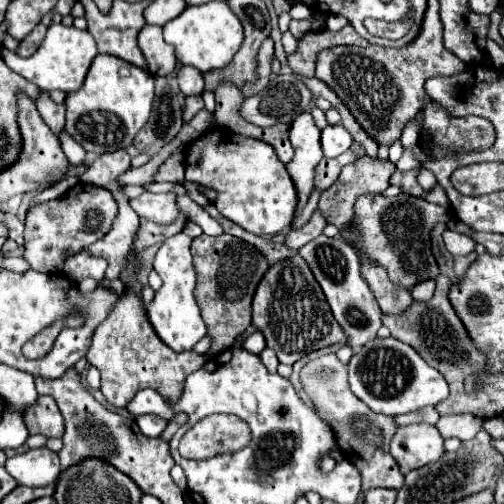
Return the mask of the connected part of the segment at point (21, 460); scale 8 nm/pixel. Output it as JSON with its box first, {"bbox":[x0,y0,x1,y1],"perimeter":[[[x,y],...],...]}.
{"bbox":[4,446,60,486],"perimeter":[[[46,446],[8,458],[4,466],[20,484],[28,486],[48,486],[60,474],[58,454]]]}

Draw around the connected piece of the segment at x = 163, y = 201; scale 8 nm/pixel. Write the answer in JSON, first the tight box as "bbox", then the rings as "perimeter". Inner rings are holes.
{"bbox":[130,194,178,226],"perimeter":[[[148,194],[130,200],[130,206],[140,218],[146,218],[154,224],[168,226],[176,220],[178,208],[176,208],[176,196],[174,194]]]}

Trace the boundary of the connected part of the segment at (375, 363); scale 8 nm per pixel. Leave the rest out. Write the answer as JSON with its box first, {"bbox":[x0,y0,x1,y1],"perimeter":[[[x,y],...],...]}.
{"bbox":[348,338,448,416],"perimeter":[[[376,338],[364,348],[358,348],[348,362],[350,390],[374,412],[398,416],[416,412],[426,406],[436,406],[448,396],[448,382],[408,344],[396,338]]]}

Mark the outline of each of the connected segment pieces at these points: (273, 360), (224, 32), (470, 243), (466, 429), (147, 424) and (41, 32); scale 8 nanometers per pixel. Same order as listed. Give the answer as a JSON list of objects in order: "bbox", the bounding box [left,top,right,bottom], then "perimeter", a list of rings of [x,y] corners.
[{"bbox":[260,348,278,374],"perimeter":[[[264,348],[264,350],[260,352],[260,360],[264,362],[264,366],[266,366],[266,370],[268,370],[270,374],[274,374],[274,372],[276,372],[278,358],[276,358],[276,354],[274,354],[270,348]]]},{"bbox":[164,2,242,72],"perimeter":[[[226,2],[188,6],[178,18],[164,24],[164,40],[176,48],[176,58],[180,64],[194,66],[202,72],[212,72],[226,68],[232,62],[242,44],[242,24]]]},{"bbox":[444,230,476,256],"perimeter":[[[452,230],[444,232],[444,244],[452,256],[466,256],[466,254],[474,252],[474,248],[476,248],[476,242],[470,236],[464,236],[464,234],[458,234]]]},{"bbox":[436,414,484,442],"perimeter":[[[450,414],[450,416],[442,416],[436,426],[444,438],[456,436],[466,442],[466,440],[472,440],[482,430],[482,424],[484,420],[472,414]]]},{"bbox":[136,414,166,436],"perimeter":[[[146,414],[146,416],[138,416],[136,418],[136,424],[140,426],[140,430],[146,434],[146,436],[158,436],[164,428],[166,428],[166,420],[158,418],[158,416],[152,416],[152,414]]]},{"bbox":[16,22,47,57],"perimeter":[[[41,22],[36,26],[34,30],[24,39],[21,41],[16,54],[21,57],[30,57],[36,50],[39,48],[40,44],[42,43],[46,32],[47,27],[42,26]]]}]

